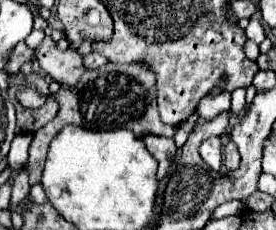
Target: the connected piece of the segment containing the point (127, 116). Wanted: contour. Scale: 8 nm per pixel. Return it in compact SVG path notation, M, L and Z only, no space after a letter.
M106 63L98 69L88 69L84 71L84 75L78 79L76 85L72 87L62 85L54 97L60 103L60 111L48 125L44 125L40 131L34 133L34 141L30 145L30 157L28 157L26 169L28 169L32 185L40 183L40 173L44 167L48 143L68 123L74 123L92 131L110 131L110 129L118 129L126 125L126 129L130 129L136 137L142 137L142 135L174 137L174 127L168 127L160 121L156 101L152 99L156 97L156 73L148 69L146 63L132 63L132 65Z

